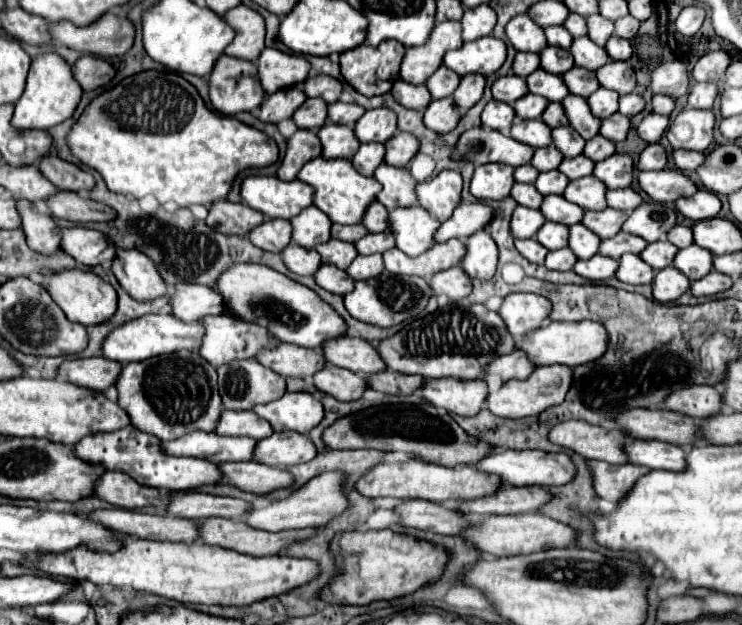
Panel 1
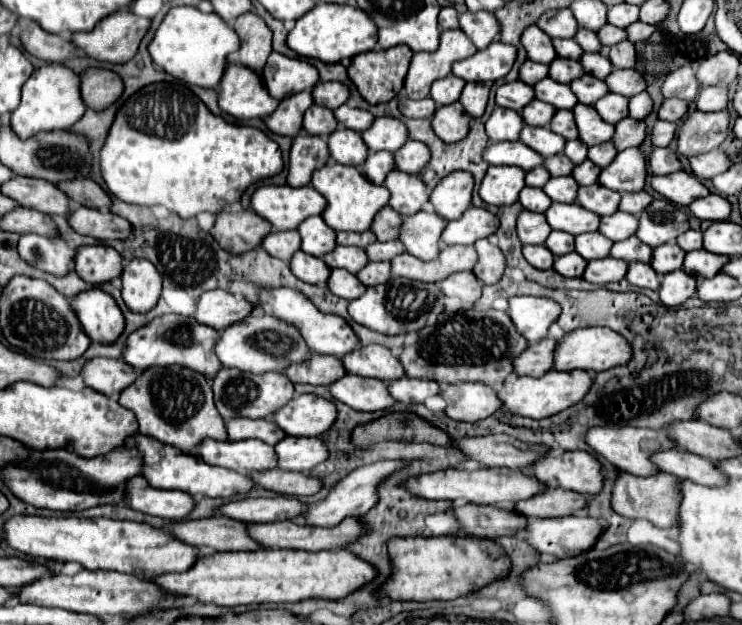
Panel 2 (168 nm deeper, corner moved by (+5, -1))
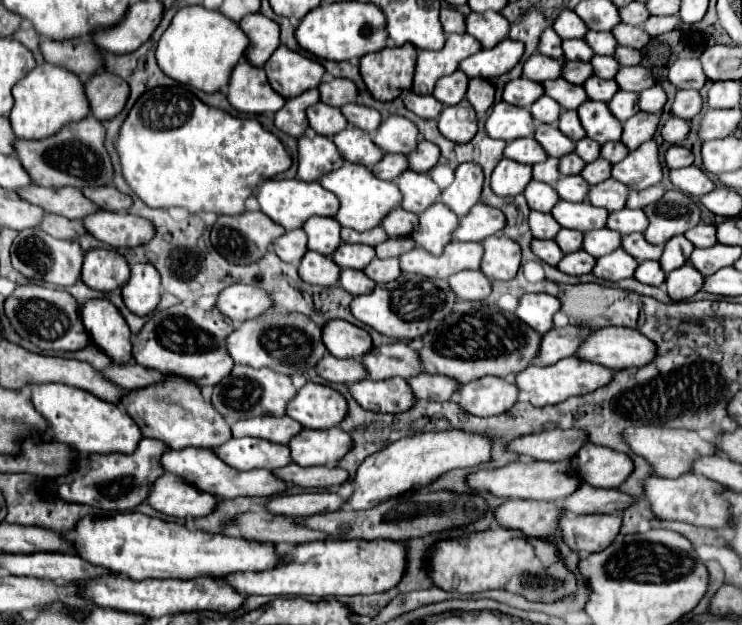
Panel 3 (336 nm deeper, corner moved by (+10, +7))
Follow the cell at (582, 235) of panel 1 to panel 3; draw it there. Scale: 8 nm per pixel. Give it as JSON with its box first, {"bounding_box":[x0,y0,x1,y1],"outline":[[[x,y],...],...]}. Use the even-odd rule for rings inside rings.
{"bounding_box":[582,227,620,257],"outline":[[[606,227],[602,229],[592,229],[588,233],[584,233],[584,243],[582,243],[582,249],[586,253],[590,253],[592,257],[600,257],[600,255],[606,255],[606,253],[612,253],[620,247],[620,233],[616,231],[610,231]]]}

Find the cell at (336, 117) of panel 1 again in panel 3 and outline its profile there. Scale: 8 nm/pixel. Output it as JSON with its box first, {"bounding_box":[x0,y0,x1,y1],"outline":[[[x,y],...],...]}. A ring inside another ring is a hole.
{"bounding_box":[340,103,382,133],"outline":[[[348,103],[348,105],[342,105],[340,111],[350,125],[354,125],[354,127],[366,131],[366,133],[372,133],[376,129],[376,125],[382,121],[380,113],[372,107],[366,107],[366,105]]]}

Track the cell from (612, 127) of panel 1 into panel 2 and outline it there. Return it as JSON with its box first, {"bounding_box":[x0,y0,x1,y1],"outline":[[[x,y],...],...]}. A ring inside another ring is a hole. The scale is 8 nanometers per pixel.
{"bounding_box":[613,117,647,151],"outline":[[[627,117],[625,121],[619,121],[615,127],[617,129],[613,135],[613,143],[615,143],[617,151],[629,149],[629,147],[639,147],[647,137],[645,121],[637,121],[637,119]]]}

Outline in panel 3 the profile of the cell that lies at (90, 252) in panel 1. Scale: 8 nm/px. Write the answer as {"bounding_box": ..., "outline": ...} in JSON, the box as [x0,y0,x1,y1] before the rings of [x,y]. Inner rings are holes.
{"bounding_box":[82,249,130,291],"outline":[[[88,249],[82,265],[82,281],[96,291],[120,289],[130,277],[126,259],[112,249]]]}

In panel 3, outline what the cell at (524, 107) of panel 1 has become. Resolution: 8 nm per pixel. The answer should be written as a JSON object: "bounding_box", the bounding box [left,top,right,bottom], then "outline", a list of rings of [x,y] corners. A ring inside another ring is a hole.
{"bounding_box":[530,95,562,125],"outline":[[[542,95],[530,107],[530,113],[532,113],[534,121],[536,123],[548,123],[548,125],[556,123],[556,117],[560,115],[560,111],[562,111],[562,107],[556,101],[552,101],[550,97],[546,97],[546,95]]]}

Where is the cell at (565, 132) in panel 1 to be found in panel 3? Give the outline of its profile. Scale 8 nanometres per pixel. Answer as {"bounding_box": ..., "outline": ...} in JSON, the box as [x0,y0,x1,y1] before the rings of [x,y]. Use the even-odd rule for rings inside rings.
{"bounding_box":[574,137,600,163],"outline":[[[584,137],[584,139],[576,141],[576,149],[574,149],[574,153],[576,153],[582,161],[588,163],[588,161],[594,161],[594,159],[600,157],[600,145],[598,145],[596,141]]]}

